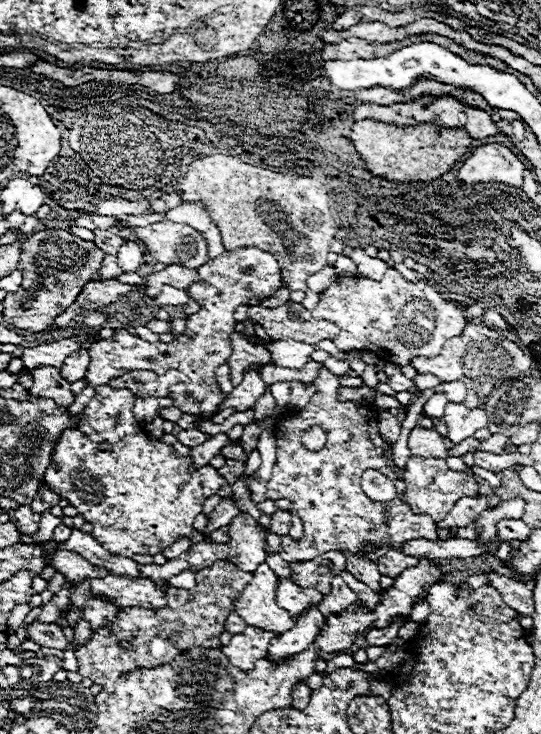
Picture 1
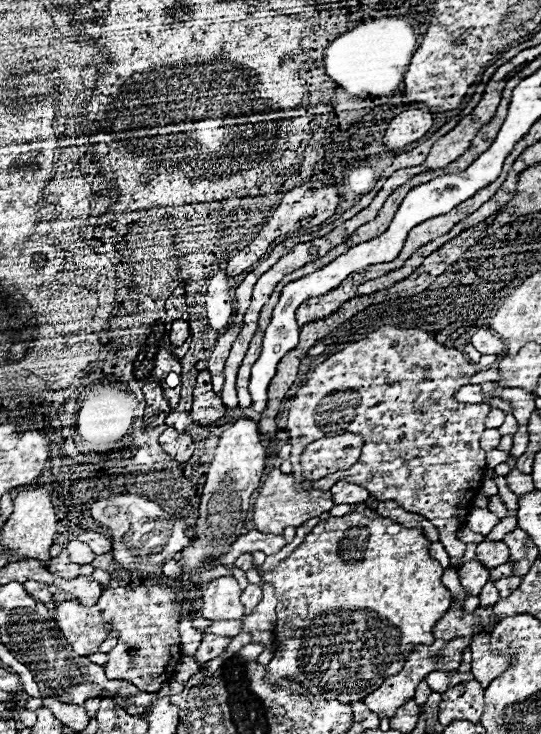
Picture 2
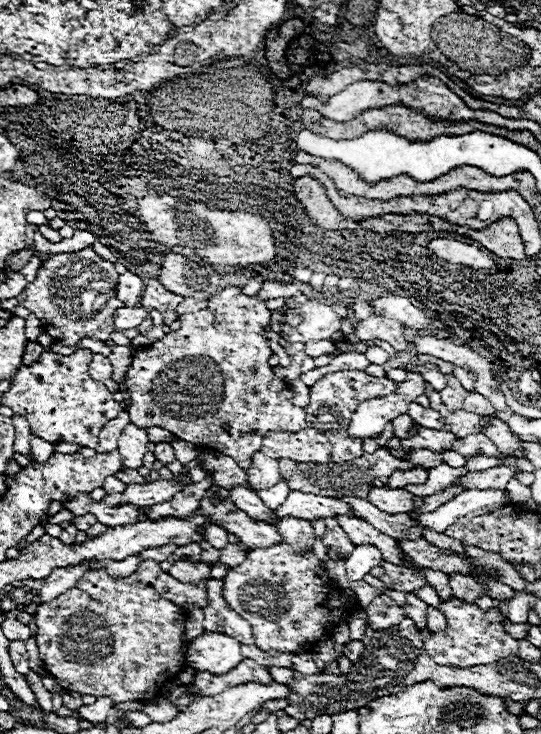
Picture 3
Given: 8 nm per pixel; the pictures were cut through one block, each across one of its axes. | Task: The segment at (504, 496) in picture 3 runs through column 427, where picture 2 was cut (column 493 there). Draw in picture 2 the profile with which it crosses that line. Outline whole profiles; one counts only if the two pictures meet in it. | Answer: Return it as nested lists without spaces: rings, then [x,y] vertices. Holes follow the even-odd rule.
[[[476,508],[476,510],[470,512],[470,516],[466,520],[466,526],[476,534],[488,536],[498,522],[500,522],[500,518],[496,514],[492,514],[488,508]]]

